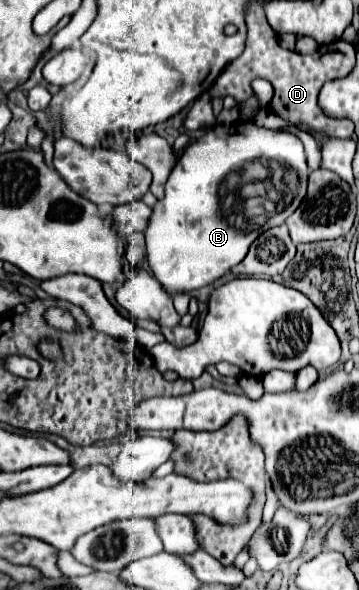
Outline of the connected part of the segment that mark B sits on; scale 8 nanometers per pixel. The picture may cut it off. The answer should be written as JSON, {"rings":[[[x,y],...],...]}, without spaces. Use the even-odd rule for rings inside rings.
{"rings":[[[252,121],[209,127],[200,139],[182,151],[172,175],[168,175],[164,199],[158,199],[152,207],[152,219],[148,219],[146,227],[146,251],[154,277],[172,295],[186,293],[220,279],[244,259],[248,247],[262,231],[282,225],[286,217],[296,211],[307,194],[309,174],[302,141],[290,131],[264,129]]]}

